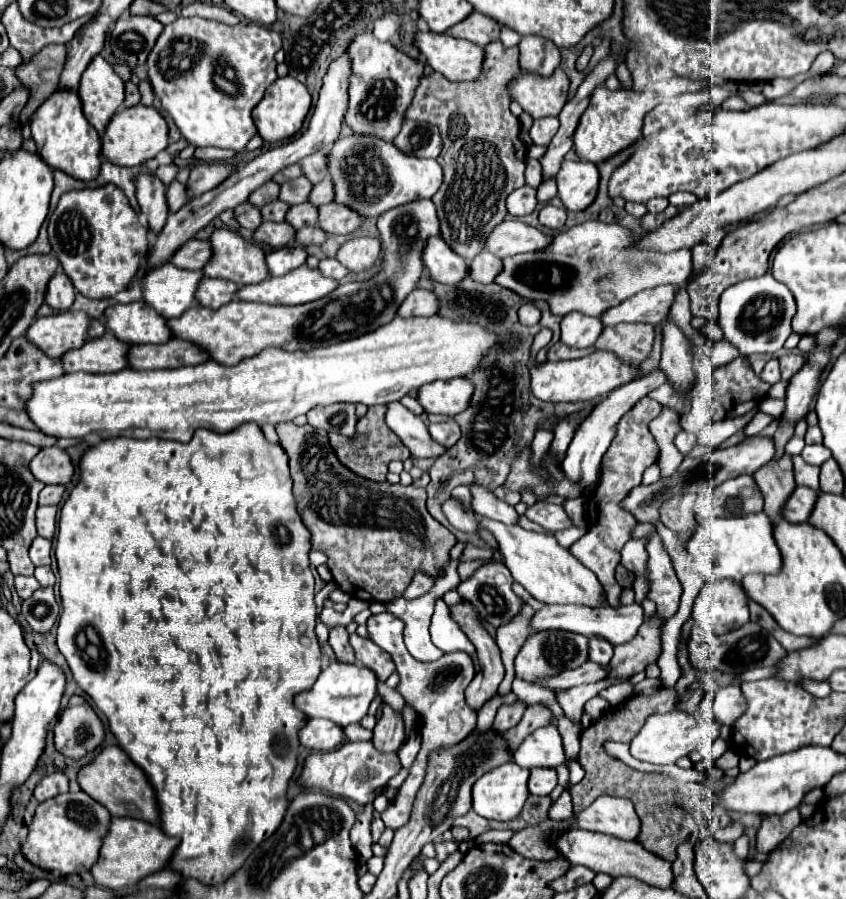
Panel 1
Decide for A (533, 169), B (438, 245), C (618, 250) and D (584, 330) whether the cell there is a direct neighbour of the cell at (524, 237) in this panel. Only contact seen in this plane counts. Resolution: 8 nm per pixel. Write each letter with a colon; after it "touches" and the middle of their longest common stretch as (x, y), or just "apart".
A: apart
B: apart
C: touches (529, 251)
D: apart

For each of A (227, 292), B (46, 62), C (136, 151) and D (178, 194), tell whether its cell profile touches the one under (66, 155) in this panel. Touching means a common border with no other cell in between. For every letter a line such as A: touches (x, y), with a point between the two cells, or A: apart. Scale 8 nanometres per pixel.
A: apart
B: touches (40, 103)
C: touches (100, 148)
D: apart

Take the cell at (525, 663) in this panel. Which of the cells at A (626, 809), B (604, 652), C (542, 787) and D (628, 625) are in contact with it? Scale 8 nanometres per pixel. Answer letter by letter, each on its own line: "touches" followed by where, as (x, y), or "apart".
A: apart
B: touches (588, 648)
C: apart
D: touches (563, 629)

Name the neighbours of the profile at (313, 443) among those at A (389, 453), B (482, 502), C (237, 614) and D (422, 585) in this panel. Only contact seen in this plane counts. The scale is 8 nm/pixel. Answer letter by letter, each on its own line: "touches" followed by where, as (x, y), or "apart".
A: touches (349, 467)
B: apart
C: touches (294, 495)
D: touches (413, 574)

